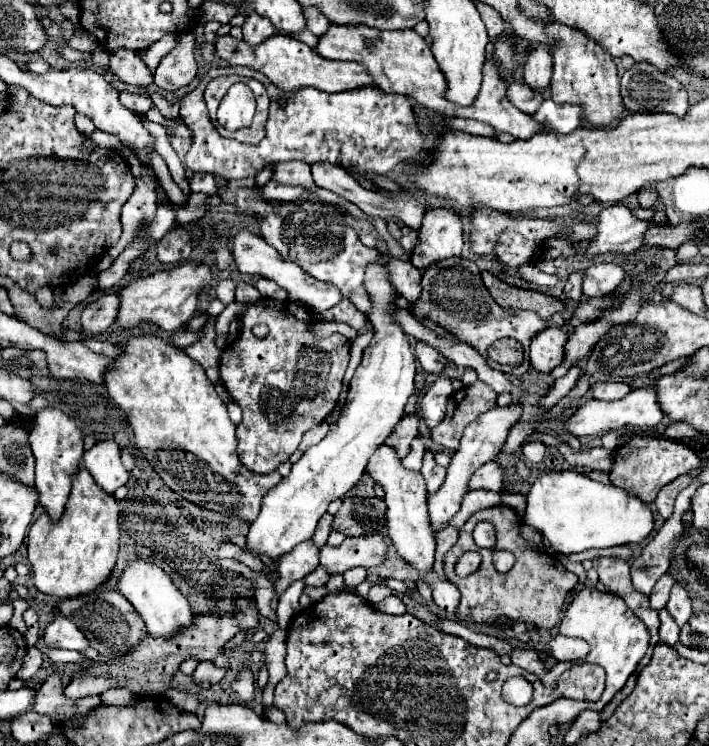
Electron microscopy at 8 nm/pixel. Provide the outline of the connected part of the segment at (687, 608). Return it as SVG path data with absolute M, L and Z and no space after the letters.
M678 582L672 586L672 592L670 592L670 600L666 604L666 610L672 614L672 618L680 626L686 624L686 620L692 616L692 600L690 600L688 592Z

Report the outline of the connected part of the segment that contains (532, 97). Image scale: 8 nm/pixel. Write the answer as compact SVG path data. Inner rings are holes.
M520 82L510 84L506 96L510 96L510 102L516 104L524 114L534 114L544 100L542 94L534 92L532 88L526 88L526 84L520 84Z

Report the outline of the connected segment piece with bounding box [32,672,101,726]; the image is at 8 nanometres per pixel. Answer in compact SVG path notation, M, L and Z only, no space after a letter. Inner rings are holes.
M54 674L50 676L36 692L32 710L50 718L52 724L60 724L78 714L87 715L90 710L101 704L100 696L89 696L77 701L68 700L64 696L66 686L70 684L68 674Z

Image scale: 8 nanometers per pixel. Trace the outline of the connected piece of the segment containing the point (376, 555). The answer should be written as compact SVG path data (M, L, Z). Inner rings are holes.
M382 534L360 536L360 538L346 538L342 546L322 546L320 564L326 566L330 574L342 574L348 568L364 566L374 568L386 560L388 546Z

